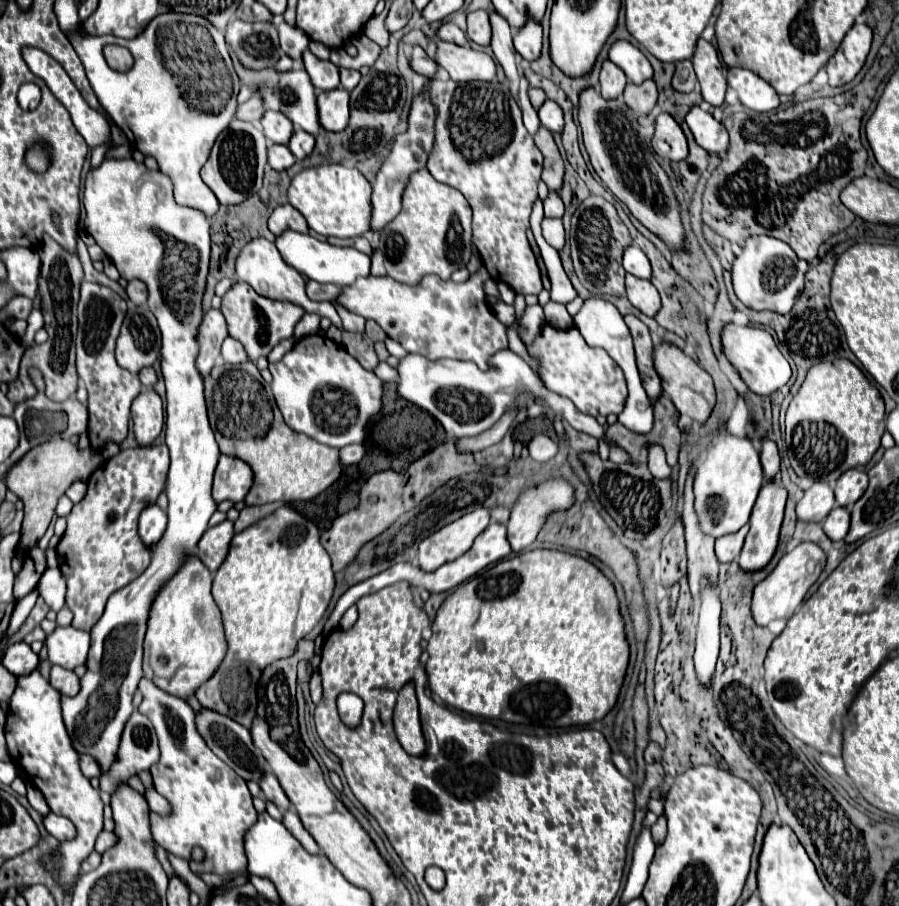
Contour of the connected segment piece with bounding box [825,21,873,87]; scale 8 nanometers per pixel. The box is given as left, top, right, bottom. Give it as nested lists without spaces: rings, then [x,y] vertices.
[[[857,21],[849,29],[849,33],[841,41],[839,49],[835,51],[835,55],[829,59],[829,63],[825,67],[831,87],[849,83],[861,71],[865,57],[871,49],[871,37],[873,37],[873,33],[865,23]]]

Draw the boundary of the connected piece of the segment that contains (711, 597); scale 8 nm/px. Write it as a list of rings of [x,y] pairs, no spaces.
[[[703,581],[701,611],[697,623],[697,647],[695,647],[695,673],[701,687],[711,685],[715,675],[715,663],[719,657],[719,595]]]

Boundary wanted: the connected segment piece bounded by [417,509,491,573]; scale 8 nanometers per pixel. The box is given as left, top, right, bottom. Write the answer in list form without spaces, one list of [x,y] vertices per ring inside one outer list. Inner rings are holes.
[[[477,509],[465,517],[445,525],[419,545],[417,563],[423,571],[435,571],[437,567],[461,557],[469,551],[475,537],[489,525],[491,517],[487,509]]]

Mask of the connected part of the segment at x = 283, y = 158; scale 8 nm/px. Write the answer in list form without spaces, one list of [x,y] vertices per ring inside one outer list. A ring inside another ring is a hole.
[[[273,145],[273,147],[269,149],[269,165],[271,165],[275,171],[285,171],[285,169],[289,169],[293,163],[295,163],[295,157],[293,157],[293,153],[289,151],[289,147],[285,147],[285,145]]]

